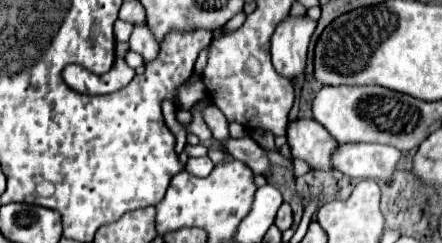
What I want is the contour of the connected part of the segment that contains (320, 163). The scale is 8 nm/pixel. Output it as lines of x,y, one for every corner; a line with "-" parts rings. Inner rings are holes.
296,119
286,125
288,145
292,139
292,157
304,159
312,169
332,169
328,155
336,149
336,139
314,119

